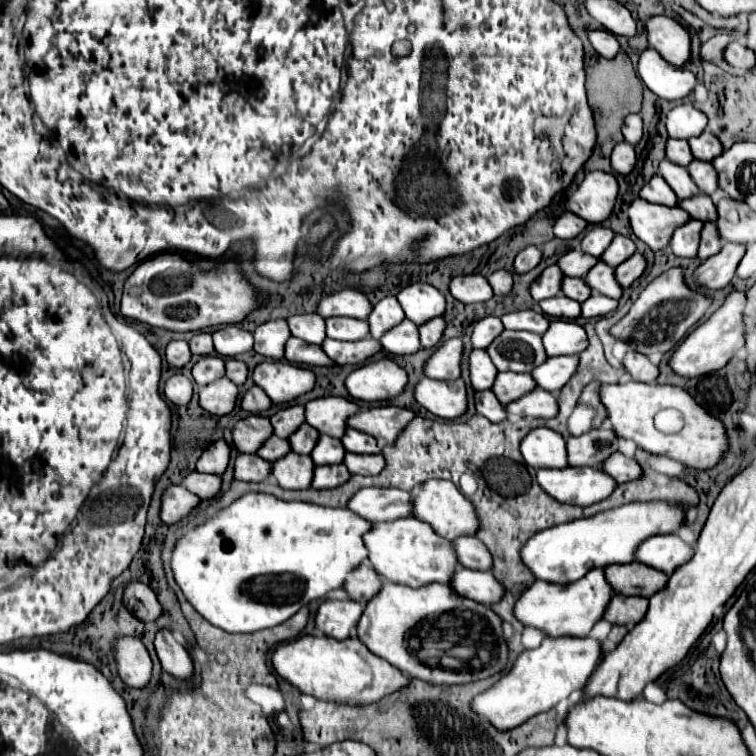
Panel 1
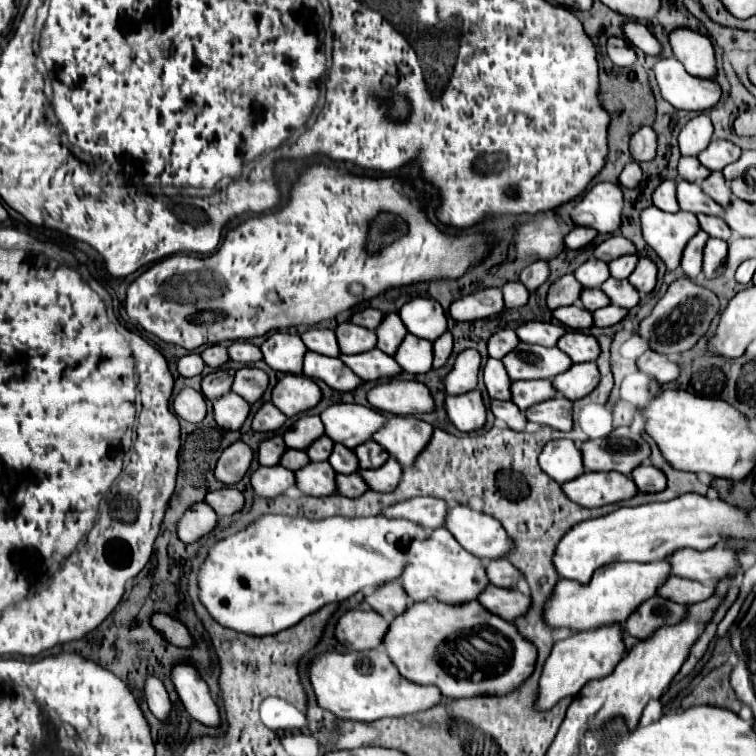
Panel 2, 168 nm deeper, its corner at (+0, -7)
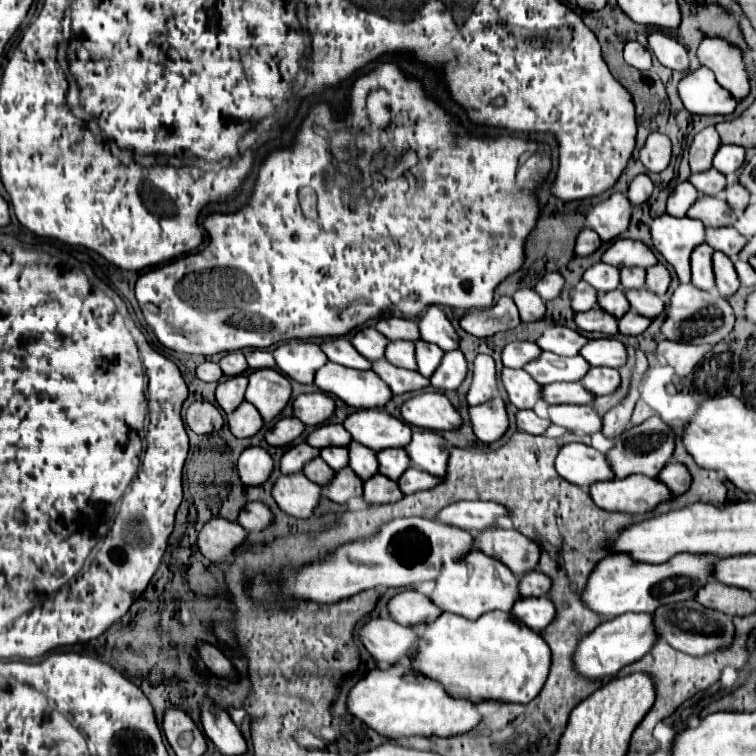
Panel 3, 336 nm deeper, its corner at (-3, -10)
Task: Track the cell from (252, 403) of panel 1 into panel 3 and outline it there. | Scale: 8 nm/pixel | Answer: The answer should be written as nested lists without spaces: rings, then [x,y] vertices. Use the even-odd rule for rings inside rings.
[[[282,417],[278,419],[268,431],[266,431],[266,441],[268,445],[274,447],[286,447],[290,445],[296,437],[300,437],[304,431],[304,423],[298,421],[296,417]]]

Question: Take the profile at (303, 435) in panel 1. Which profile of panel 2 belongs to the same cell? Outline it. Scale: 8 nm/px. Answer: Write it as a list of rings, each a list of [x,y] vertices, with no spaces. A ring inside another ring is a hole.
[[[321,436],[305,452],[309,454],[311,462],[325,462],[329,458],[331,450],[333,450],[333,440],[329,440],[329,436]]]

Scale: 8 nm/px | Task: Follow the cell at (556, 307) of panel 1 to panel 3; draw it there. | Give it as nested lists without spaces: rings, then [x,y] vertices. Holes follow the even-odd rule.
[[[590,309],[584,313],[574,313],[574,323],[578,329],[588,333],[602,333],[602,335],[616,335],[618,325],[616,317],[608,315],[604,309]]]

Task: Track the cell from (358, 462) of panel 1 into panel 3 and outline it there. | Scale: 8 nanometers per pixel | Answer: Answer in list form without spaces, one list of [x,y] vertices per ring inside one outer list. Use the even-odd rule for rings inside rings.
[[[408,467],[404,471],[404,475],[400,475],[398,479],[398,487],[404,495],[408,493],[416,493],[416,491],[422,491],[422,489],[432,489],[434,485],[438,485],[442,479],[440,477],[434,477],[426,471],[418,471],[414,467]]]

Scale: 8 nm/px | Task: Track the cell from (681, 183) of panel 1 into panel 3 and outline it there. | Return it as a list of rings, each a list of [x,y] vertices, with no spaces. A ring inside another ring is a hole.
[[[700,195],[700,199],[696,199],[686,215],[702,221],[706,227],[726,227],[734,223],[734,213],[728,203],[712,195]]]

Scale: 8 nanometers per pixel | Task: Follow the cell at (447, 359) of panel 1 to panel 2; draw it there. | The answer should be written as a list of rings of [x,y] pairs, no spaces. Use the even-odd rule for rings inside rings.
[[[477,350],[461,352],[455,360],[453,370],[449,372],[449,376],[445,380],[447,394],[457,396],[457,394],[465,394],[465,392],[475,390],[479,368],[481,368],[481,356]]]

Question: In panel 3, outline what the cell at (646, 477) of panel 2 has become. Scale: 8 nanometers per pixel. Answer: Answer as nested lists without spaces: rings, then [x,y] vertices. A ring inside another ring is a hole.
[[[674,461],[666,463],[664,471],[660,471],[660,477],[656,477],[656,479],[662,481],[670,489],[672,495],[680,495],[680,493],[688,491],[688,487],[690,487],[688,469],[684,465],[680,465],[680,463],[674,463]]]

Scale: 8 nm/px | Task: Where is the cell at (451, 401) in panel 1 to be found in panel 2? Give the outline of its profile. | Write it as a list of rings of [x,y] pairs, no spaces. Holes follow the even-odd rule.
[[[471,390],[459,396],[447,396],[445,404],[447,404],[449,420],[461,432],[481,430],[487,422],[487,406],[483,404],[481,390]]]

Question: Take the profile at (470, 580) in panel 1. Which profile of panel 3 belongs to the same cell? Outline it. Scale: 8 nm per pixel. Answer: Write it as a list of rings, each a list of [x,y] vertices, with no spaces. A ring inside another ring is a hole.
[[[548,597],[518,599],[512,607],[512,615],[534,631],[544,629],[554,619],[554,603]]]

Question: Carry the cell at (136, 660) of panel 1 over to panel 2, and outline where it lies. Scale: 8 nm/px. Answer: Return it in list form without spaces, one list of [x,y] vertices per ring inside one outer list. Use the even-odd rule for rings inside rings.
[[[155,676],[147,678],[145,696],[147,696],[147,704],[149,704],[149,710],[153,712],[153,716],[159,718],[161,722],[167,722],[171,716],[171,700],[167,696],[165,686]]]

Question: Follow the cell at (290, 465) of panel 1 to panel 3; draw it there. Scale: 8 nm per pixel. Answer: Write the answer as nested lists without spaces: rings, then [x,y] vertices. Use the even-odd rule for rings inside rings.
[[[348,467],[334,471],[334,477],[322,485],[322,497],[340,505],[344,505],[354,495],[362,495],[362,481]]]

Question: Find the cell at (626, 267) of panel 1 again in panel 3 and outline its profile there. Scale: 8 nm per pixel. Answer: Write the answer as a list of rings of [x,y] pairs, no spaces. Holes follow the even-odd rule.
[[[656,263],[646,269],[646,289],[648,291],[662,297],[666,293],[668,285],[670,285],[670,273],[662,263]]]

